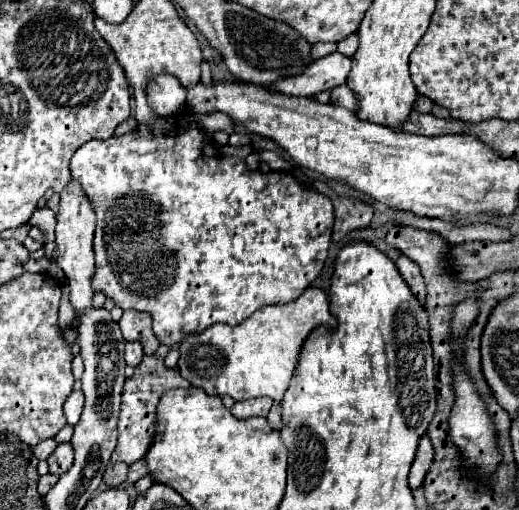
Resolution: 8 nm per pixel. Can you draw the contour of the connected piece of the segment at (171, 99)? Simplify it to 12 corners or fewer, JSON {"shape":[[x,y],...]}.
{"shape":[[157,74],[145,92],[151,110],[167,118],[183,108],[187,90],[175,76]]}

